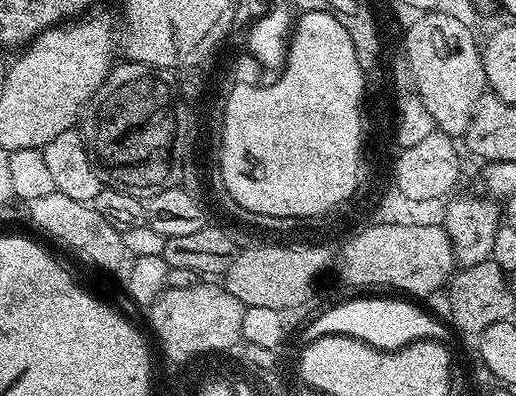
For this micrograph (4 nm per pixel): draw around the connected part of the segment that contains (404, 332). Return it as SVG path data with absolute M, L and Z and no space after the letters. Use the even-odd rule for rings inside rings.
M390 297L394 299L350 299L347 303L338 303L335 307L327 309L323 315L318 315L302 331L303 344L314 342L321 335L351 335L353 339L363 339L368 345L379 347L381 351L394 351L397 347L407 347L410 343L416 343L423 339L433 339L435 341L449 340L452 335L451 328L445 322L433 319L426 311L421 311L417 307L417 302L407 301L402 297Z

